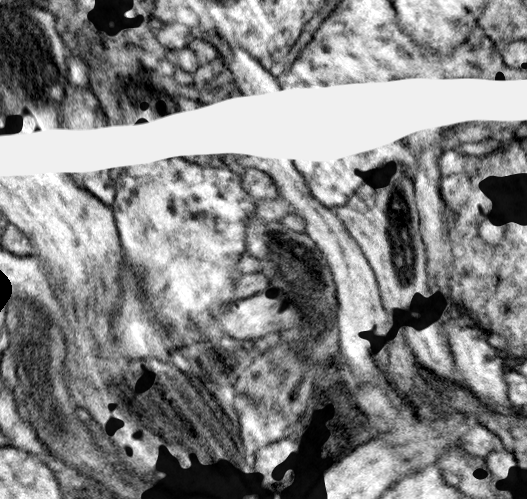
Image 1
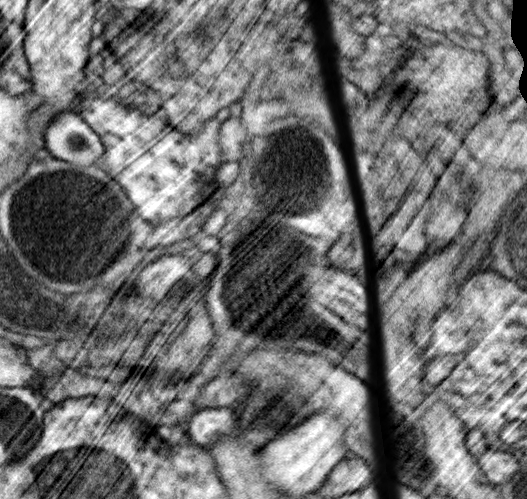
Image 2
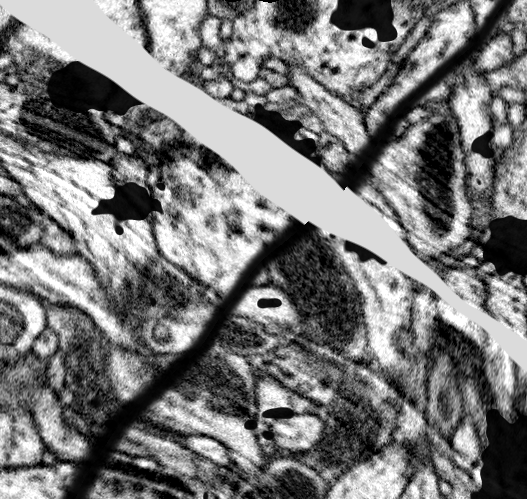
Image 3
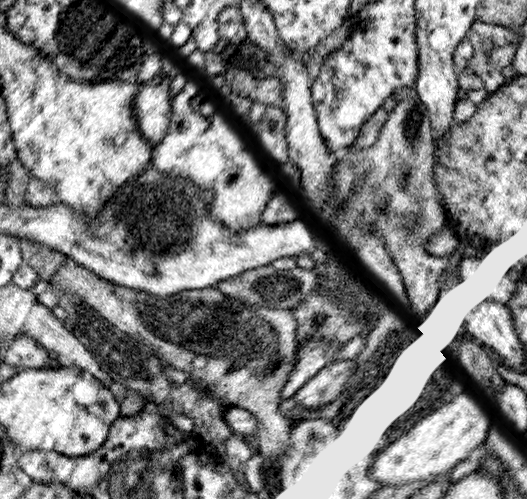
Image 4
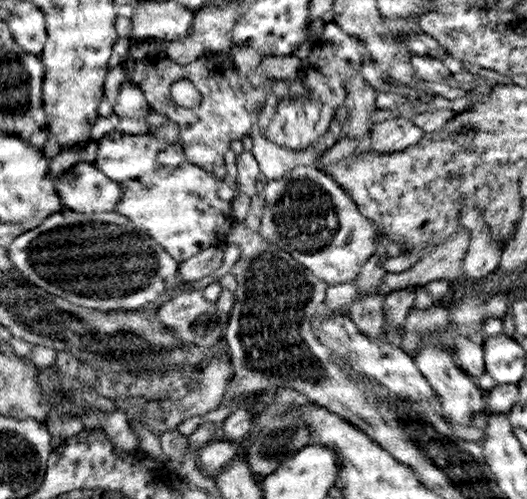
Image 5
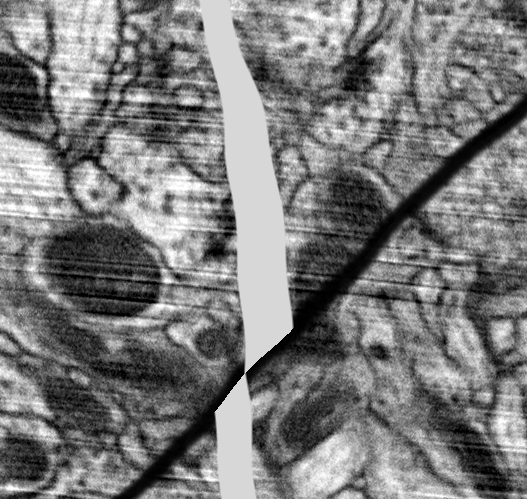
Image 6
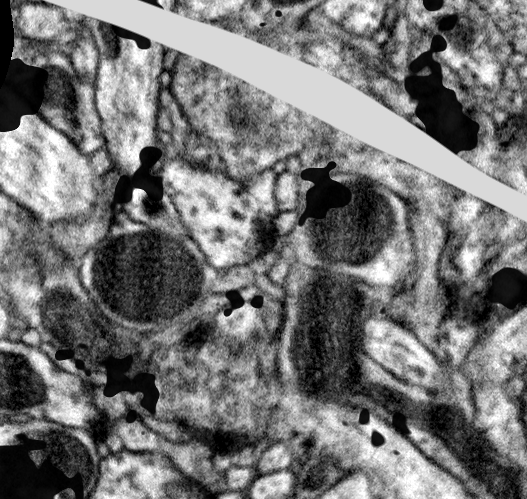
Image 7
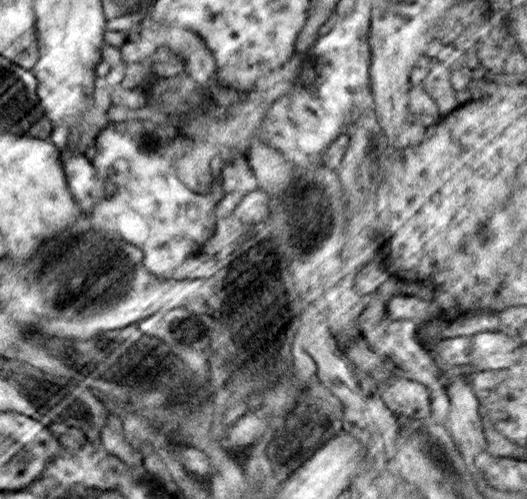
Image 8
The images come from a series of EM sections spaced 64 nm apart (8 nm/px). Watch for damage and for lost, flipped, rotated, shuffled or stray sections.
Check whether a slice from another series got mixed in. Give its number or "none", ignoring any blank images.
none

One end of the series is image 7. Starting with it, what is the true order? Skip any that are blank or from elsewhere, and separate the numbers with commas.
7, 2, 5, 6, 8, 4, 3, 1

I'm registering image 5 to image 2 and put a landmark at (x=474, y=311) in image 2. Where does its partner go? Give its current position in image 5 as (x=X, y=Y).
(x=520, y=336)

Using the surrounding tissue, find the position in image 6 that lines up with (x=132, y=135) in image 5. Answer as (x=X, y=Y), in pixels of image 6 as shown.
(x=132, y=136)

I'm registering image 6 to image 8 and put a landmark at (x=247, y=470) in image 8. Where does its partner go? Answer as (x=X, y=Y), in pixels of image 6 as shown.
(x=263, y=444)

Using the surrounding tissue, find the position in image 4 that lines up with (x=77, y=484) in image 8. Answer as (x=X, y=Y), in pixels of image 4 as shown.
(x=131, y=445)

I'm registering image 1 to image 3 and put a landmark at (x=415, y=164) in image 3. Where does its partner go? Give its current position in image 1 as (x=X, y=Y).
(x=383, y=221)

